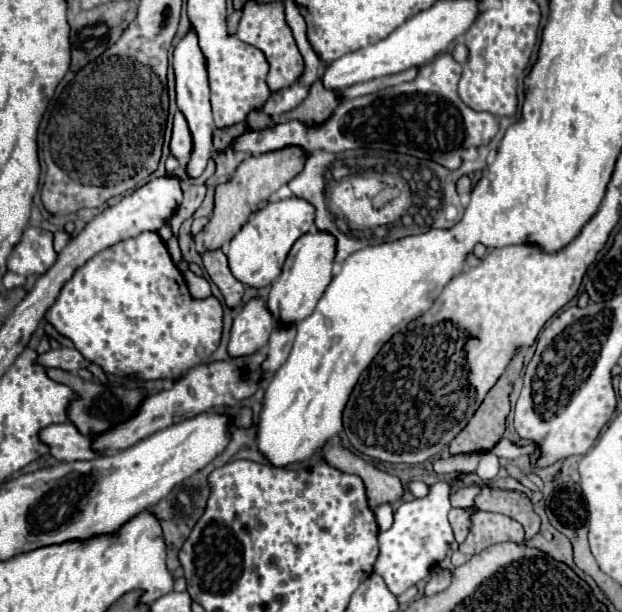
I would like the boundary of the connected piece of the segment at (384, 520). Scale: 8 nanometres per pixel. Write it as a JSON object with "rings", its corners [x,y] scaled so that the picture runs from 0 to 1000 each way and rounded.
{"rings":[[[609,825],[606,832],[600,832],[603,838],[603,848],[606,848],[606,858],[613,868],[625,864],[632,858],[632,832],[629,825]]]}

